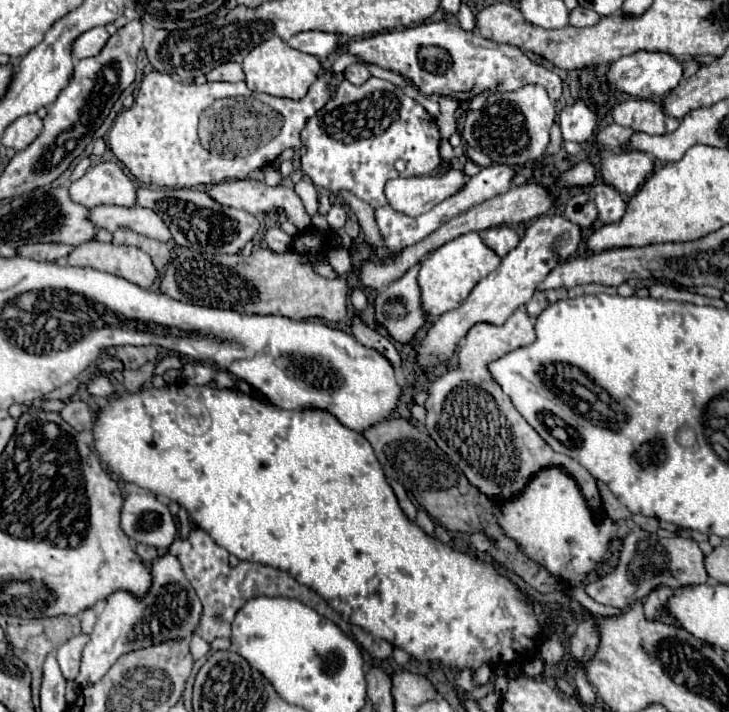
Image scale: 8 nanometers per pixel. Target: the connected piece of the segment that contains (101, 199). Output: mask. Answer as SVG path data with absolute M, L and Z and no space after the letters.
M101 161L93 165L81 179L69 187L71 199L85 207L121 205L133 207L137 189L133 181L119 169L115 161Z

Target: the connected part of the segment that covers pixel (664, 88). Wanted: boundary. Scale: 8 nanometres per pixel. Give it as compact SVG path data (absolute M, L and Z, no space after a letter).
M637 51L633 55L627 55L609 67L609 83L615 91L631 93L635 97L647 99L647 97L663 97L669 91L673 91L679 81L683 79L683 63L675 59L671 53L663 51Z

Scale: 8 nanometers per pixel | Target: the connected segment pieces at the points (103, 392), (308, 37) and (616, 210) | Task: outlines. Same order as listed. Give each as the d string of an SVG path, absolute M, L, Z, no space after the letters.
M99 375L89 383L89 393L95 397L107 397L113 393L113 385L105 375Z
M305 31L297 33L287 41L293 49L299 49L303 53L315 55L315 57L329 57L337 47L337 35L325 33L325 31Z
M601 183L591 187L589 195L595 199L597 209L599 209L599 219L603 223L617 223L623 213L625 213L625 201L621 197L619 191L615 191L613 187Z

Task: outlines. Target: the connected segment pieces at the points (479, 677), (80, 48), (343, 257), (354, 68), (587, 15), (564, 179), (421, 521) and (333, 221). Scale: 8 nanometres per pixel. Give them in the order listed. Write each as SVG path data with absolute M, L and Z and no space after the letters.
M484 663L477 671L474 672L474 681L477 688L485 685L492 673L491 665Z
M93 27L91 31L85 31L71 45L73 57L75 59L85 59L85 57L97 55L103 49L103 45L105 45L107 39L109 39L109 33L103 27Z
M331 251L329 253L329 261L331 261L333 269L339 275L351 275L353 261L351 261L351 253L349 251Z
M353 63L353 65L349 65L349 67L345 69L343 77L345 77L347 81L351 81L353 85L361 85L363 81L369 79L369 71L367 71L367 67L365 67L363 63Z
M575 7L569 13L569 23L573 27L589 27L589 25L595 25L597 21L599 21L599 15L591 9L585 9L585 7Z
M583 161L559 177L561 185L589 185L595 179L595 165Z
M418 509L416 523L427 532L427 534L435 537L435 523L426 511Z
M337 203L337 205L331 207L331 211L327 213L327 221L329 221L329 225L333 229L341 229L345 225L345 211L343 211L341 203Z

